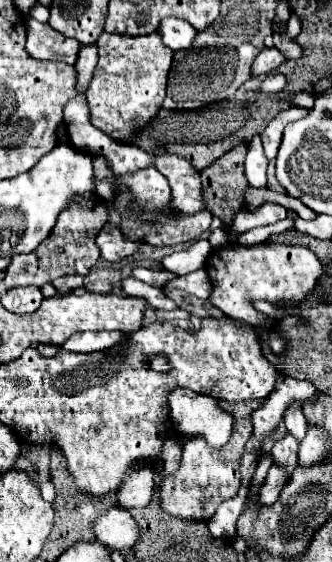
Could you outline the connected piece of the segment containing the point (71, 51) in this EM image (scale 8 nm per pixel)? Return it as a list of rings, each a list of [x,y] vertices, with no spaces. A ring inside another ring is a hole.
[[[28,20],[28,54],[36,60],[56,60],[74,64],[78,58],[80,44],[74,38],[66,38],[56,30],[50,30],[50,24]]]

